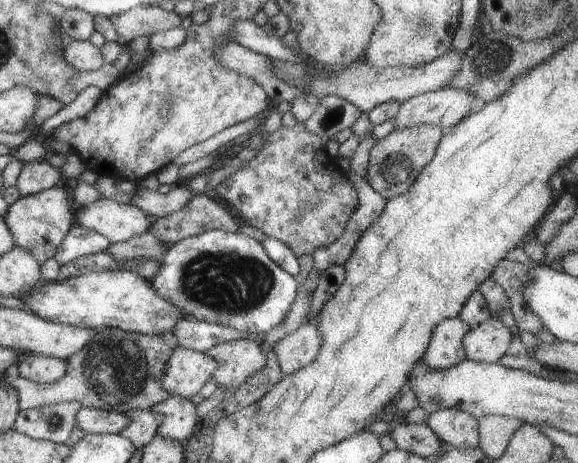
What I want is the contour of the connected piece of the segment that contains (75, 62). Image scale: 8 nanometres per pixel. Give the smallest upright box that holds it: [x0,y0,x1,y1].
[64,40,104,72]

